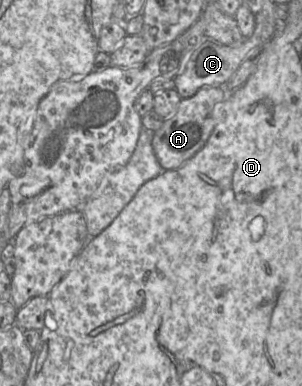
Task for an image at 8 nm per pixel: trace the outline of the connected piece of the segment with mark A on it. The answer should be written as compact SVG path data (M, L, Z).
M225 85L204 86L194 95L181 98L175 112L164 118L162 126L152 134L152 147L162 171L181 167L203 147L222 117L229 92Z

